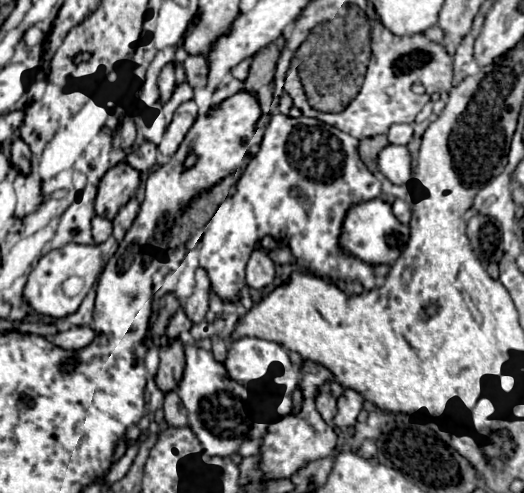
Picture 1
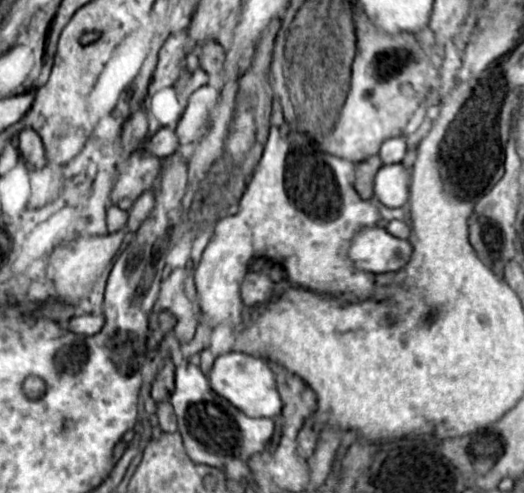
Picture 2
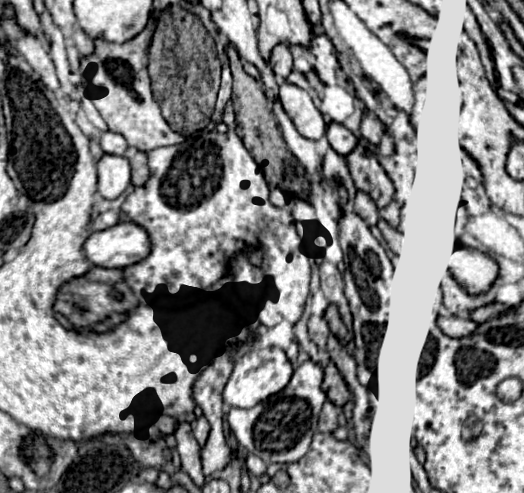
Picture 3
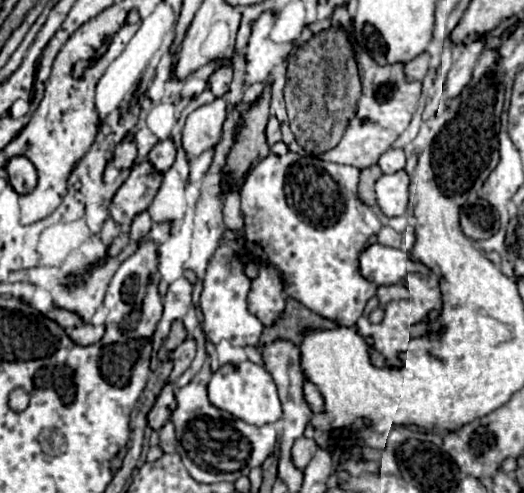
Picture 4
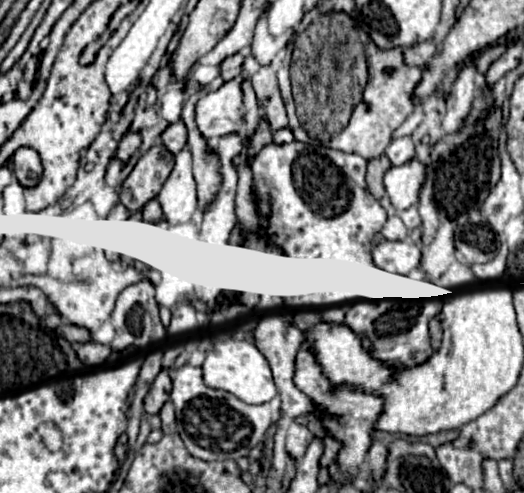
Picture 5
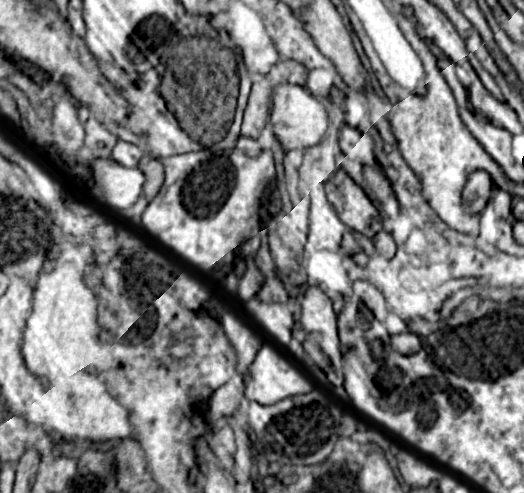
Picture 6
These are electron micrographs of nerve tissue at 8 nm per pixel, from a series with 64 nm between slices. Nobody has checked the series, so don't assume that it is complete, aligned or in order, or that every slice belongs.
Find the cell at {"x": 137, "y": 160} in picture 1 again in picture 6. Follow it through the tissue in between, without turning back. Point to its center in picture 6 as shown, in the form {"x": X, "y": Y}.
{"x": 348, "y": 142}

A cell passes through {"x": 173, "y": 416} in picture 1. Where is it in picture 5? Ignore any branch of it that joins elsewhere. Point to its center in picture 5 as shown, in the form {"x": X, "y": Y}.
{"x": 168, "y": 414}

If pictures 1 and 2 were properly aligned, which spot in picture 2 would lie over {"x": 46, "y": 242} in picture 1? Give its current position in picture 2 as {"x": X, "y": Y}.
{"x": 60, "y": 229}

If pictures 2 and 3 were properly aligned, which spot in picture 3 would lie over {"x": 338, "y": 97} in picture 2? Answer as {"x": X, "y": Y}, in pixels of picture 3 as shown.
{"x": 164, "y": 101}

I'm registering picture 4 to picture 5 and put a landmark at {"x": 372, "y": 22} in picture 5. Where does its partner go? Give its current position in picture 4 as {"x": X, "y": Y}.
{"x": 365, "y": 46}

